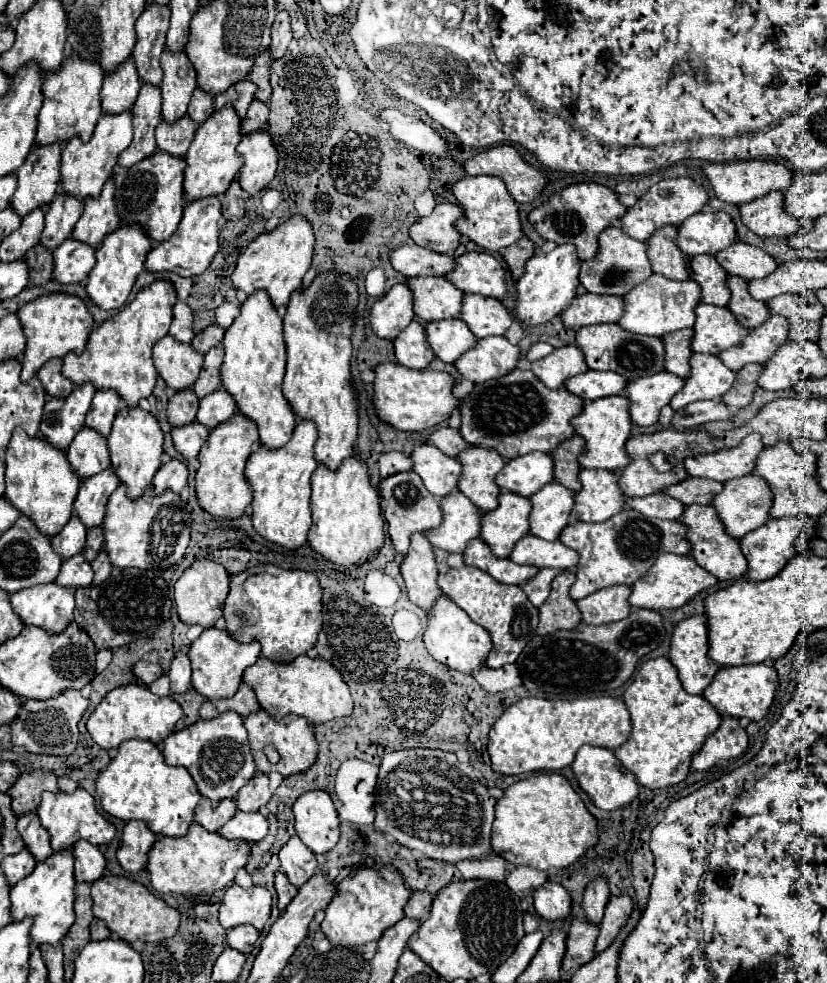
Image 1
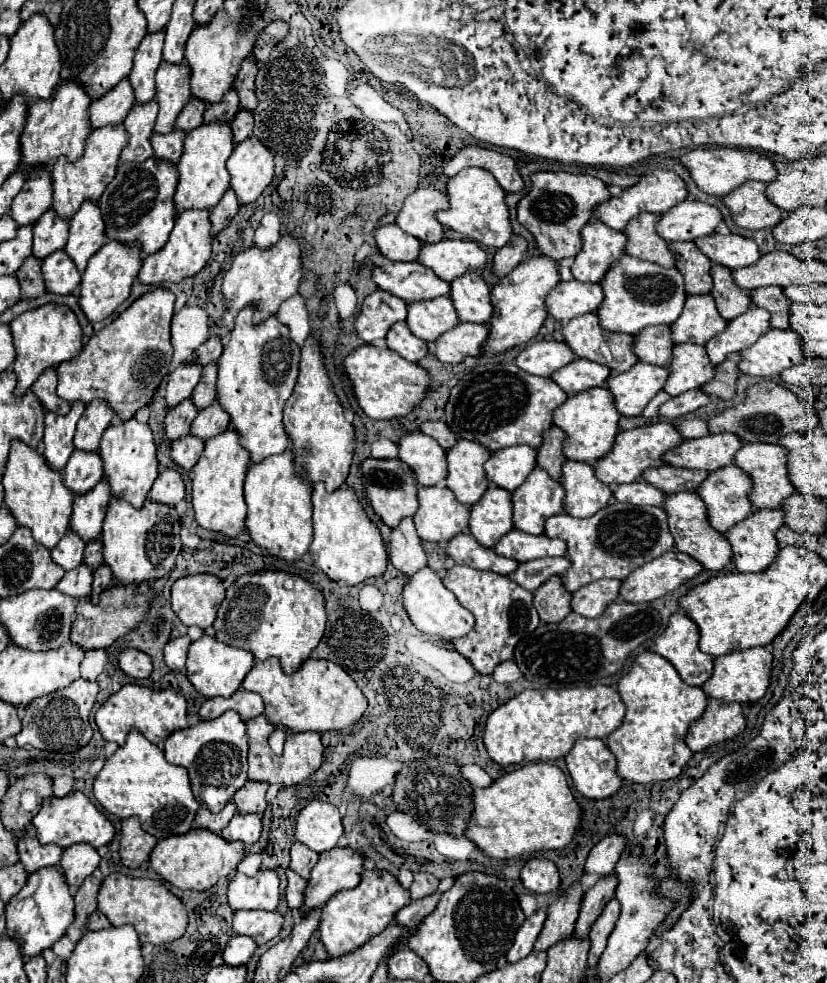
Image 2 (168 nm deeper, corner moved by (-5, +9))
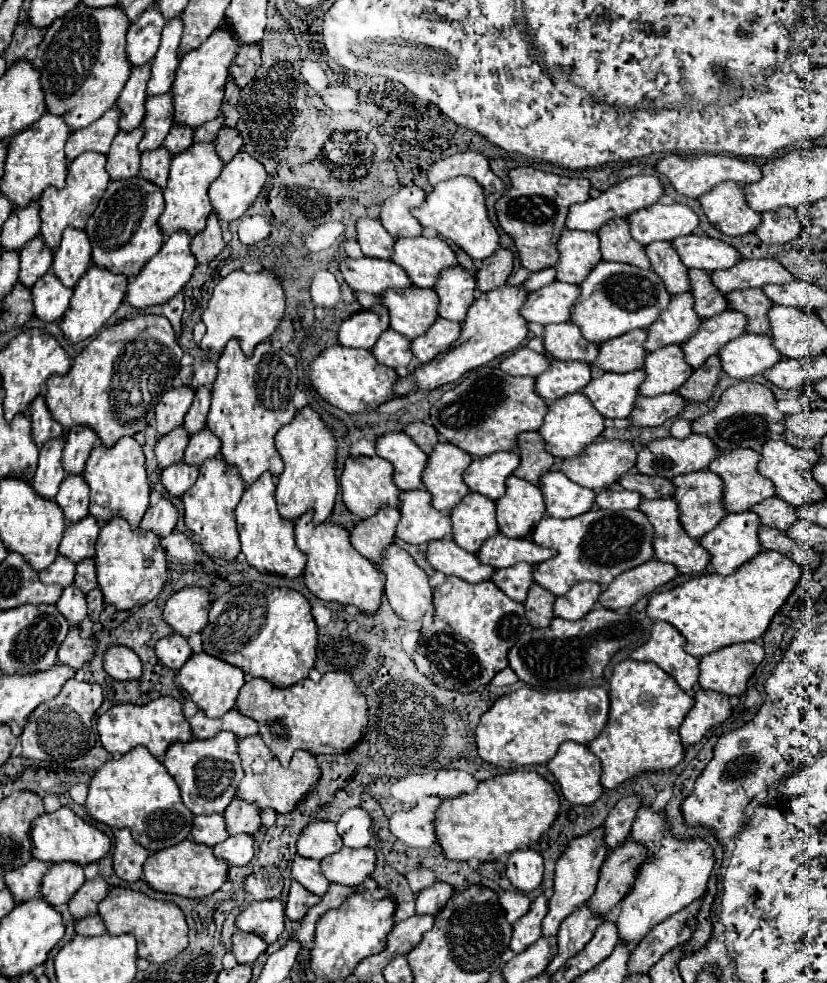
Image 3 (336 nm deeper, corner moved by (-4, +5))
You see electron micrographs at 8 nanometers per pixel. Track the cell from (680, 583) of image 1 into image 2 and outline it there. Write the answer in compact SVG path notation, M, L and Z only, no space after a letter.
M669 550L643 564L639 570L633 570L633 574L621 584L621 598L631 604L651 602L677 590L701 572L703 566L699 566L695 558L681 554L679 550Z

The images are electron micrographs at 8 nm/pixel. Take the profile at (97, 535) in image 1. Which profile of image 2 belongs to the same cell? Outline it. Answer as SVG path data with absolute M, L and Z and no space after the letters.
M99 538L91 540L91 544L87 544L87 548L85 548L85 558L83 558L83 562L85 562L89 568L93 568L93 570L95 570L97 566L101 566L101 564L103 564L101 550L103 550L103 542L101 542Z

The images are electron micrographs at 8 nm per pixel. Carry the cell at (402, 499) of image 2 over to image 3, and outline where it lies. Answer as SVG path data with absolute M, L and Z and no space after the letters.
M350 456L344 462L344 470L340 476L340 486L342 486L342 502L344 506L356 514L358 518L366 518L368 514L374 514L378 506L390 502L390 506L398 506L398 488L394 486L392 480L392 466L384 458L378 456Z

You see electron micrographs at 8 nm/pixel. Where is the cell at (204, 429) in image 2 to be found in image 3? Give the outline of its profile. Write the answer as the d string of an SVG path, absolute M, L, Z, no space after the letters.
M204 430L202 434L196 434L190 438L190 444L184 454L184 462L190 466L202 466L208 458L218 456L218 438L210 434L210 430Z

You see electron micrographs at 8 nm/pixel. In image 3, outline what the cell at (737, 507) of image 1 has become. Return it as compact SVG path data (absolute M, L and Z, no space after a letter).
M700 470L700 472L682 474L682 476L672 478L672 484L676 488L672 498L678 504L680 524L690 538L700 538L702 534L710 532L718 524L718 520L724 518L726 510L722 508L722 480L718 476L714 476L714 472Z

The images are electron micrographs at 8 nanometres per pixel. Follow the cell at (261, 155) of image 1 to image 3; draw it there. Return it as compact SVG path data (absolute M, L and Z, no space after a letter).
M238 152L220 172L220 176L212 182L212 186L208 188L208 198L210 198L210 204L212 204L212 210L214 214L218 216L220 222L232 222L232 220L238 220L244 216L244 212L248 210L248 206L256 200L258 192L262 190L266 182L266 170L264 166L252 158L250 154L246 152Z

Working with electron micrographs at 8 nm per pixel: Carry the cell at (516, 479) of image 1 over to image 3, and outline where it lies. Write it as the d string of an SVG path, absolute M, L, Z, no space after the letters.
M492 452L482 458L474 458L464 470L462 480L472 492L478 492L490 500L500 498L506 492L506 478L518 466L518 454L514 452Z

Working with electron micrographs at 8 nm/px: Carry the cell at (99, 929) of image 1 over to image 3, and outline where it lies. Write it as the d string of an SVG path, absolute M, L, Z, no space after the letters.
M98 914L96 916L86 916L86 918L78 920L74 924L74 928L76 928L76 934L82 934L82 936L98 936L98 934L106 932L104 922L102 922L102 918Z

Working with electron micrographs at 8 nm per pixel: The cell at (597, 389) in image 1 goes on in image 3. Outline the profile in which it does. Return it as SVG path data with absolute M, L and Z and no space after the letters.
M554 360L544 374L534 378L538 396L546 402L558 400L566 394L580 392L590 380L590 364L578 360Z

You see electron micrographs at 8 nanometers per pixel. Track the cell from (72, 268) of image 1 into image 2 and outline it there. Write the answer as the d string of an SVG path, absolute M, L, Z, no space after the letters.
M57 250L43 260L43 278L47 290L55 294L71 294L81 284L81 272L65 250Z

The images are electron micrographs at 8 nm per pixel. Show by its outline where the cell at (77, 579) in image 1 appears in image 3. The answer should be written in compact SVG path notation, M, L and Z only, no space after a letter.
M68 586L64 588L62 598L56 602L56 608L72 628L80 628L86 618L86 596L76 586Z

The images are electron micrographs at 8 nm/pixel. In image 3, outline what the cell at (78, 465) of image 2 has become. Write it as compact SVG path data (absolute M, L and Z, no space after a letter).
M70 474L64 478L54 502L62 508L68 522L80 522L88 516L88 490L82 476Z

